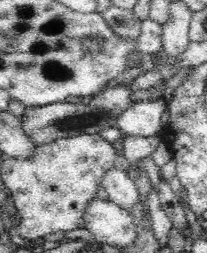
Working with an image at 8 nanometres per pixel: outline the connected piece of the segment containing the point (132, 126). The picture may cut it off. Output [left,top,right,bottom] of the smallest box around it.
[116,98,166,138]

